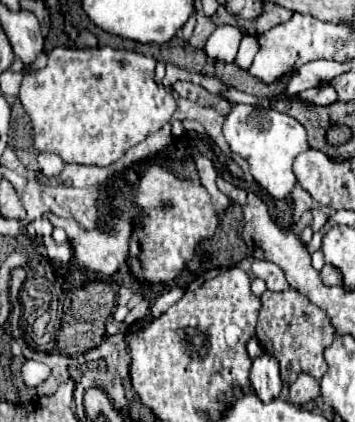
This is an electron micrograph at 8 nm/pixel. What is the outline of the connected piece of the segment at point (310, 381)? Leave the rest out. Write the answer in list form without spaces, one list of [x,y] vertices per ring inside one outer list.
[[[301,373],[297,377],[297,381],[291,383],[291,387],[289,387],[289,399],[293,403],[305,405],[305,403],[313,401],[315,397],[319,397],[319,381],[315,377],[311,377],[309,373]]]

